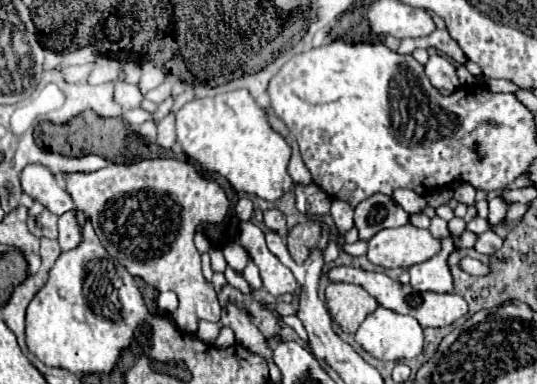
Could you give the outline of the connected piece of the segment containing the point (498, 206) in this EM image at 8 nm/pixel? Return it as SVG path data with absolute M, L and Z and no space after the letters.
M498 195L498 197L494 197L492 201L488 201L488 209L490 209L490 213L488 213L488 221L490 221L490 223L500 223L500 221L504 221L508 203L504 203L502 197Z

